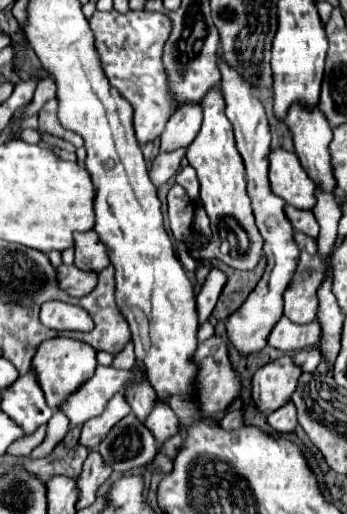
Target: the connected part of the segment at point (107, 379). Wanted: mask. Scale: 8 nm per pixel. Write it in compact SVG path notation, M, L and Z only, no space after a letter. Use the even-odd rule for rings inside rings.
M97 366L95 376L85 382L71 398L61 406L61 410L69 416L71 428L87 422L91 416L99 416L113 394L121 392L123 386L133 378L131 370L117 370L113 366Z

